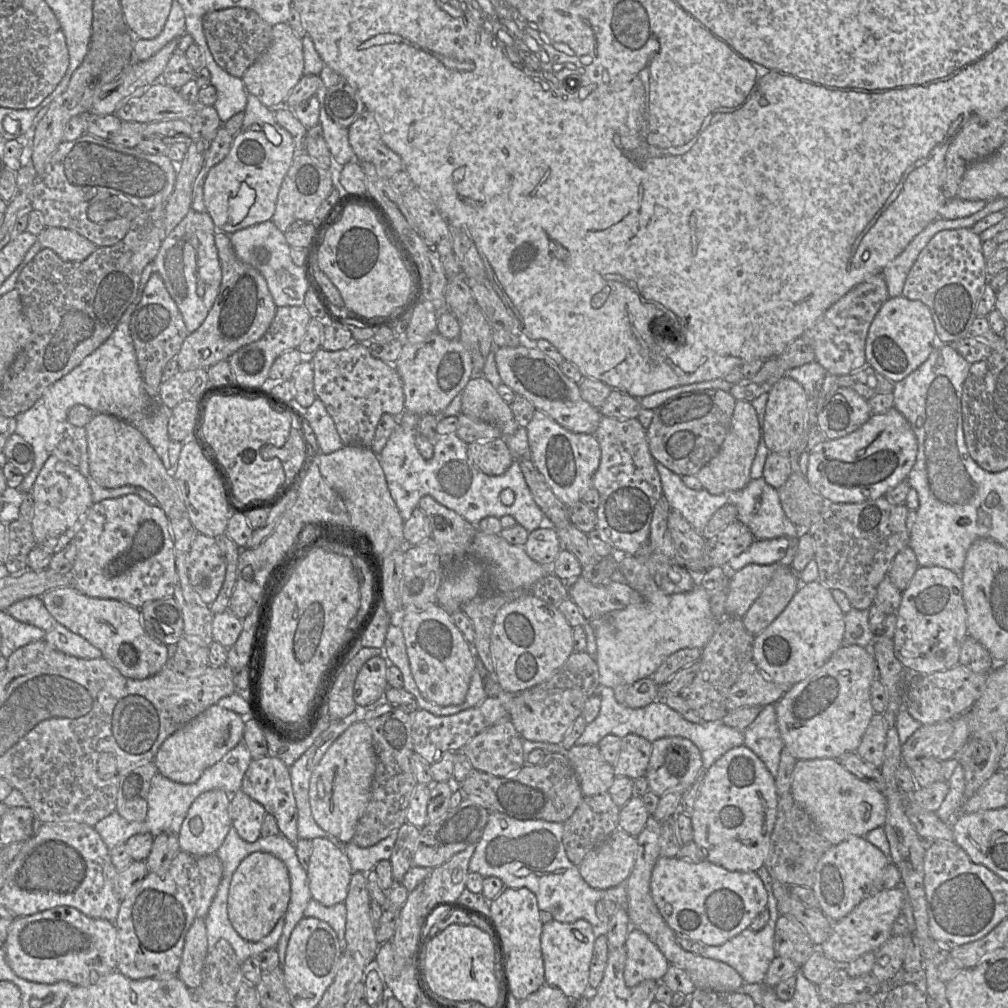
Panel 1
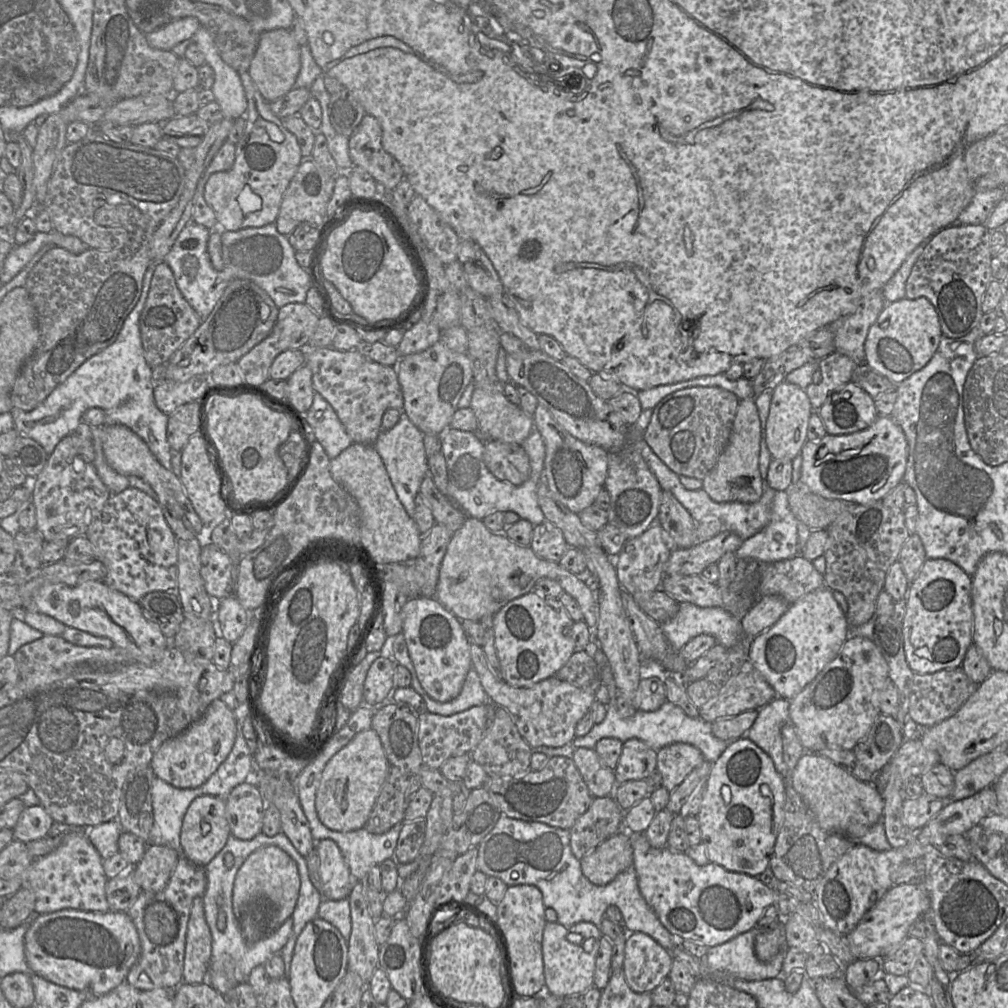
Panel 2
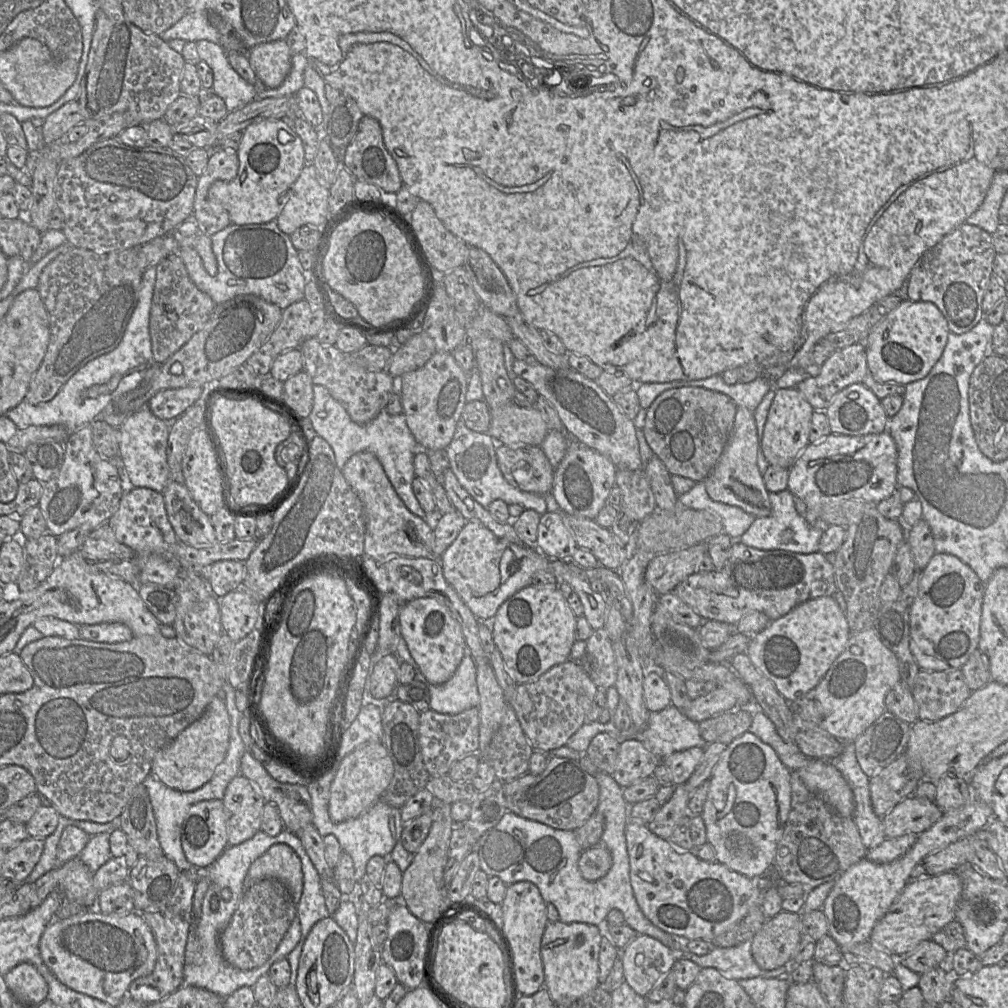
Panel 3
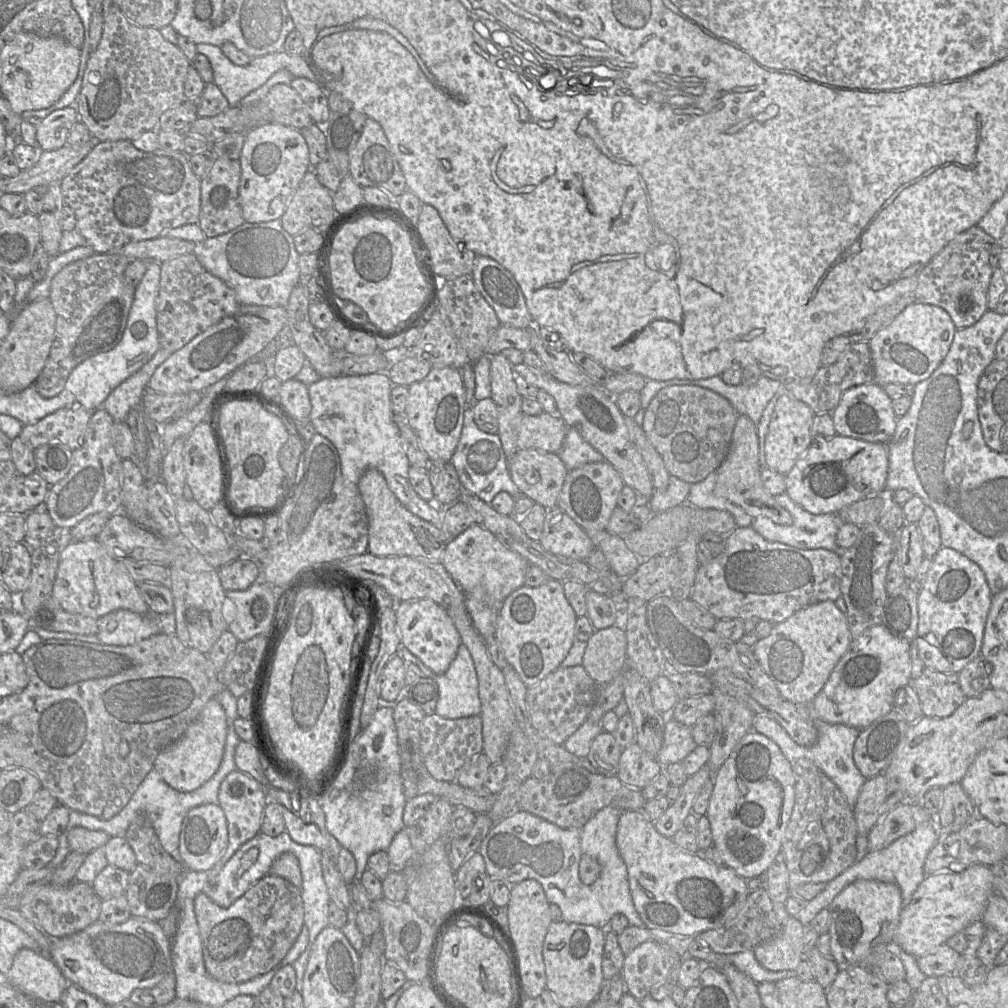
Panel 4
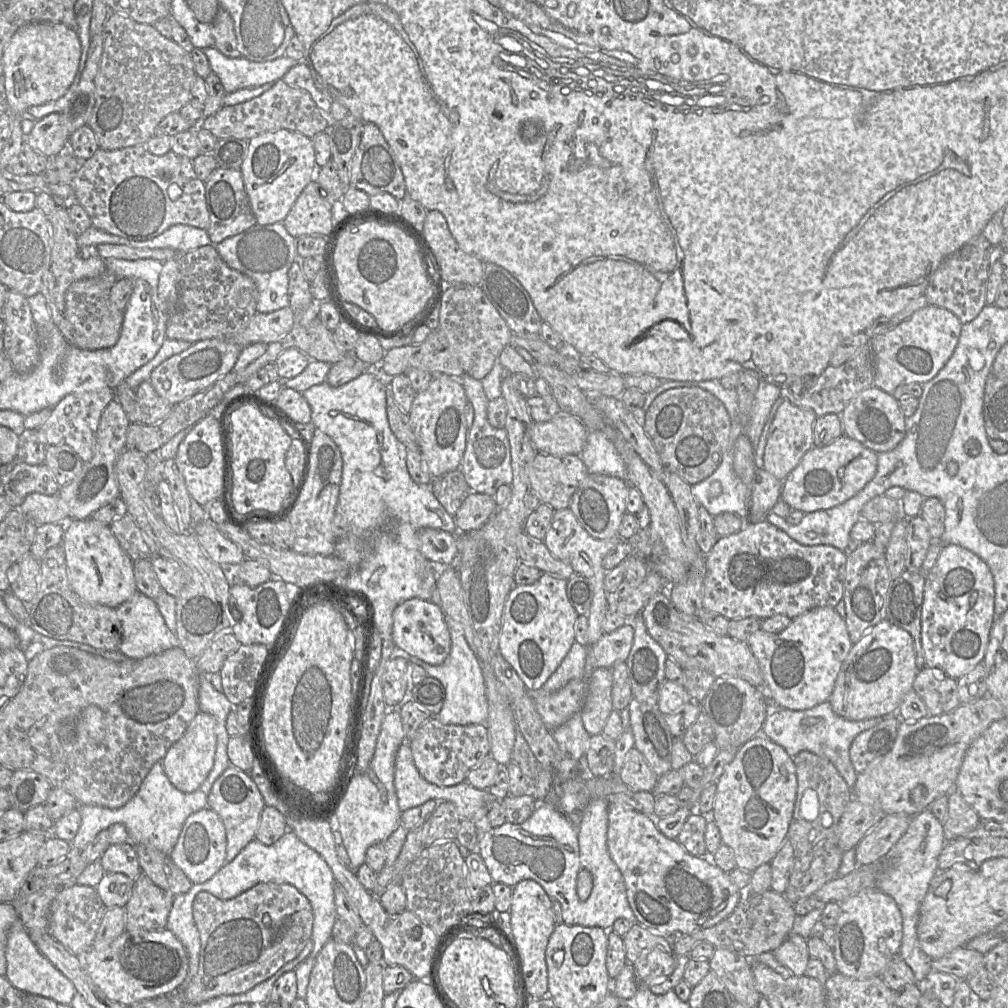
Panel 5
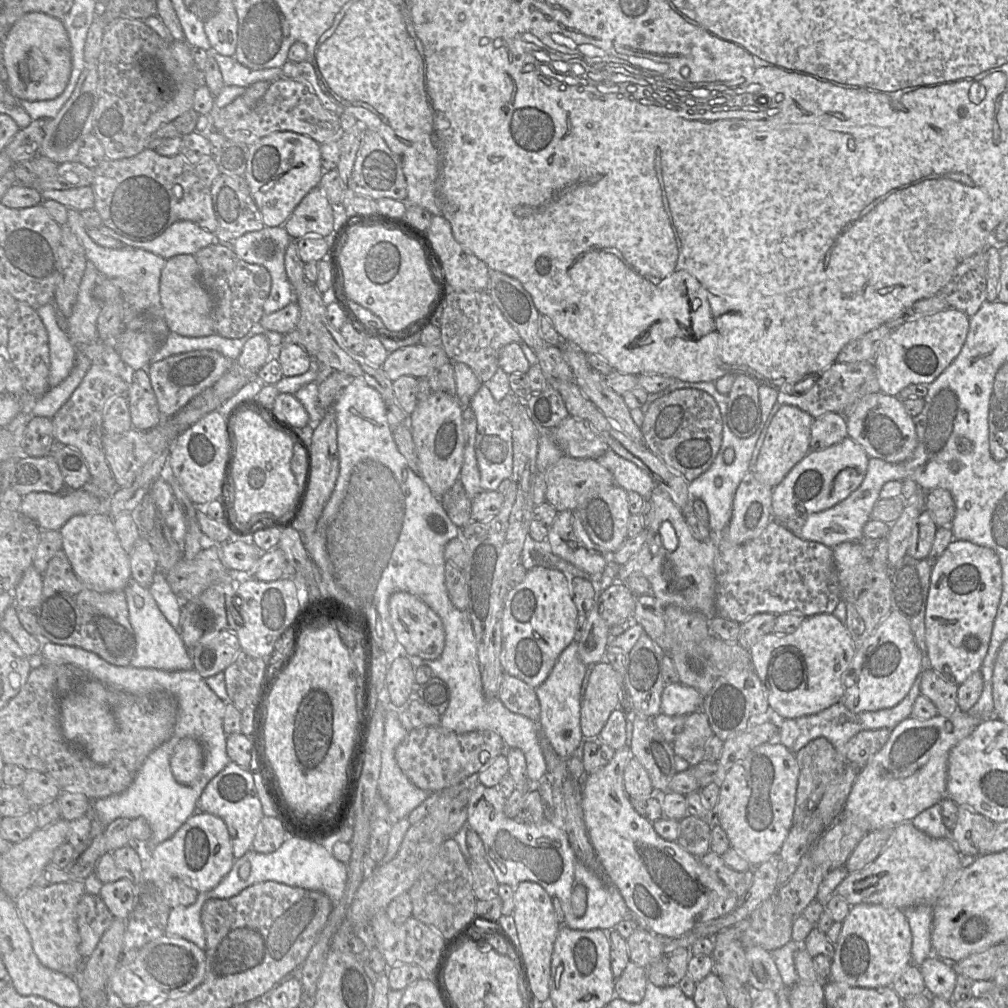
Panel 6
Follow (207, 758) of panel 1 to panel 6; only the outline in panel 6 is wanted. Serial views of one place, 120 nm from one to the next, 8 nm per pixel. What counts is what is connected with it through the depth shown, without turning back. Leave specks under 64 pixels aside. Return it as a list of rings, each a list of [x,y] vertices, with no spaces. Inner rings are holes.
[[[190,737],[179,741],[170,759],[173,777],[183,785],[190,785],[199,778],[203,764],[203,747],[196,739]]]

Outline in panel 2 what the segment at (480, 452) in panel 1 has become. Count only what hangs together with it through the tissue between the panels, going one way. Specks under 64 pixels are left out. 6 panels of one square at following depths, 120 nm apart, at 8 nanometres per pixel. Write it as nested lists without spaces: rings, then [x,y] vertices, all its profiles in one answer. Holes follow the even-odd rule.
[[[486,440],[483,461],[499,480],[521,485],[530,477],[529,456],[521,444]]]

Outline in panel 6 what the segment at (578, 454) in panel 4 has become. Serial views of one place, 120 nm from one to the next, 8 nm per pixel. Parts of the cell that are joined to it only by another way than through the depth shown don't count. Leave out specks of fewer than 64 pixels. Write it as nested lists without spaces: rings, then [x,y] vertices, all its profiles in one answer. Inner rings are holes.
[[[611,448],[596,460],[613,474],[616,485],[627,492],[637,492],[646,500],[650,499],[656,483],[636,464],[619,456]]]

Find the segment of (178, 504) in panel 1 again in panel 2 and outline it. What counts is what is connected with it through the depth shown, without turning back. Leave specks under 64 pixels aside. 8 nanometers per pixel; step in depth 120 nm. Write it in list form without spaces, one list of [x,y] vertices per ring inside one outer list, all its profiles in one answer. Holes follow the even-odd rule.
[[[103,425],[103,452],[108,465],[126,477],[138,476],[147,482],[158,496],[164,518],[177,539],[203,538],[206,527],[195,512],[183,485],[171,470],[165,469],[152,454],[147,444],[124,425]]]

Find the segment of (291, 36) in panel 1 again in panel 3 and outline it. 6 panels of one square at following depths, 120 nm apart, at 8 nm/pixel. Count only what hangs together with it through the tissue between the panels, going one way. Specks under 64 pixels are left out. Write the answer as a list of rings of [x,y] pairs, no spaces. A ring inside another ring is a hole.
[[[285,39],[265,42],[250,48],[247,56],[258,78],[259,87],[277,88],[291,71],[293,53]]]

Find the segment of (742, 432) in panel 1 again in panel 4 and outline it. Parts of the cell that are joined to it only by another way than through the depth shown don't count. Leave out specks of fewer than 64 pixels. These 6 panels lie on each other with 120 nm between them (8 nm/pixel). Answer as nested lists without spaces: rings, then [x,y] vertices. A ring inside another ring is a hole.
[[[737,415],[736,424],[732,433],[732,440],[728,454],[717,469],[717,479],[714,487],[716,496],[724,497],[740,506],[752,518],[764,516],[774,523],[790,526],[793,524],[791,514],[781,507],[764,488],[761,480],[761,470],[758,457],[757,425],[746,415]]]

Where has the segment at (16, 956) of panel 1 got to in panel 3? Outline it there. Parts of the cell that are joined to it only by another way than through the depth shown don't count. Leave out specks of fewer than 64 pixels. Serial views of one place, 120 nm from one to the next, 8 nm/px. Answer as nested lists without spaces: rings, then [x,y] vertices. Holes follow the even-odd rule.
[[[96,908],[65,919],[54,919],[39,943],[43,962],[53,975],[70,989],[117,1006],[130,984],[152,973],[157,944],[150,927],[138,912],[103,914]]]

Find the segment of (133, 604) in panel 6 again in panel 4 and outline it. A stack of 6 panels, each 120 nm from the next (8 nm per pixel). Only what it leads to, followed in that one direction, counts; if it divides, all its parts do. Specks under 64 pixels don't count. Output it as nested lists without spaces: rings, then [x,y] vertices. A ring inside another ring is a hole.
[[[120,609],[98,619],[96,637],[105,645],[128,646],[162,633],[156,615],[140,615]]]

